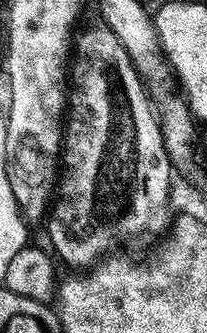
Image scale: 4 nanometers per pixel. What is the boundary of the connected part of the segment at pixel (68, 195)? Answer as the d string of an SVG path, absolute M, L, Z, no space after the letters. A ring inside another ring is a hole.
M103 23L92 25L89 29L82 29L79 30L74 41L74 48L70 53L70 88L66 93L66 124L62 129L62 164L58 169L58 188L55 190L54 200L51 202L50 212L46 217L48 237L52 240L51 252L61 262L64 260L68 265L80 265L76 267L91 266L97 258L107 254L109 252L108 237L132 237L135 233L142 232L155 219L156 212L169 204L170 175L174 170L164 146L160 122L156 116L153 102L150 100L150 94L144 88L144 82L140 80L136 68L132 66L130 55L126 55L126 47L122 47L122 43L118 43L118 35L114 35L114 31L110 31L108 26Z

